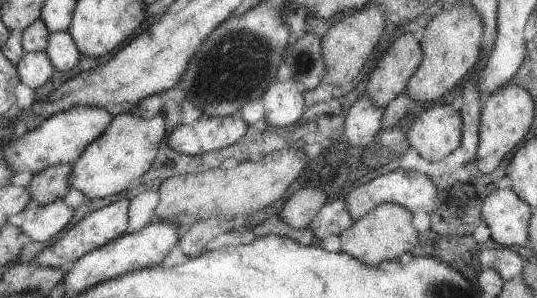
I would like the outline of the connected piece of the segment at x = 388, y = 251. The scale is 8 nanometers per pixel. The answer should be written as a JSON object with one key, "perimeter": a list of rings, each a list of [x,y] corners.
{"perimeter":[[[396,204],[377,205],[365,216],[355,218],[347,229],[337,235],[339,253],[365,266],[377,266],[379,263],[394,260],[400,254],[409,252],[418,241],[417,232],[411,225],[412,215]]]}

